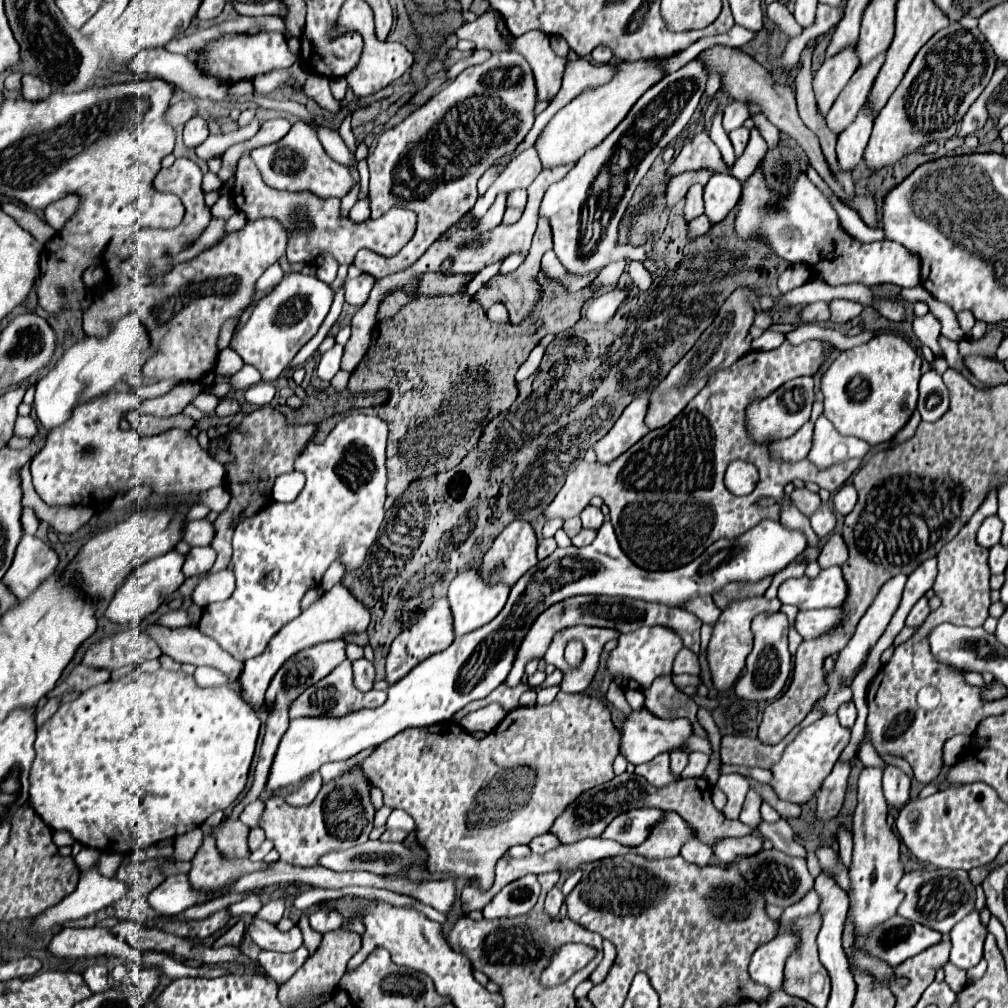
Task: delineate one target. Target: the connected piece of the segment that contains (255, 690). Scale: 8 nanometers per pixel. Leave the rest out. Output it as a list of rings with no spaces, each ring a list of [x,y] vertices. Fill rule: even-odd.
[[[338,582],[328,592],[324,592],[314,604],[310,604],[306,610],[302,610],[302,614],[296,620],[286,624],[272,638],[272,642],[268,642],[268,648],[260,656],[246,662],[244,680],[240,680],[240,684],[244,684],[242,698],[246,702],[250,702],[252,706],[264,704],[264,692],[266,692],[272,676],[278,672],[278,668],[284,664],[284,660],[288,660],[288,656],[292,656],[294,652],[300,652],[308,646],[316,646],[320,642],[338,640],[348,632],[364,632],[368,628],[368,624],[370,624],[370,610],[364,608],[364,604],[360,600],[356,600],[352,596],[352,592],[348,592],[348,588]]]

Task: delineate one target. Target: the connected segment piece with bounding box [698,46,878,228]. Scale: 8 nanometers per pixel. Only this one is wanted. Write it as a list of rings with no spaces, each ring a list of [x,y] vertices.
[[[726,46],[710,48],[710,50],[702,52],[702,54],[698,56],[698,60],[704,60],[704,62],[706,62],[706,68],[710,66],[710,68],[708,68],[710,74],[720,74],[720,76],[722,76],[722,90],[728,92],[730,98],[746,100],[746,102],[750,102],[750,104],[756,102],[756,104],[762,108],[762,112],[766,114],[766,118],[768,118],[780,132],[792,136],[792,138],[802,146],[802,150],[806,152],[806,156],[808,156],[808,160],[810,160],[810,166],[812,166],[812,168],[820,174],[820,178],[830,186],[830,190],[836,194],[836,198],[838,198],[842,204],[846,204],[848,208],[852,208],[852,210],[862,218],[862,222],[864,222],[866,226],[878,228],[878,216],[876,216],[876,200],[874,200],[874,196],[854,196],[854,198],[850,198],[850,200],[846,198],[846,194],[844,194],[840,182],[834,178],[834,174],[832,174],[832,170],[830,170],[830,166],[828,166],[828,162],[826,162],[826,158],[824,158],[824,154],[822,154],[822,150],[820,150],[820,144],[818,144],[816,134],[814,134],[812,130],[808,130],[808,128],[804,126],[804,122],[800,120],[800,116],[798,116],[798,112],[796,112],[794,92],[792,92],[790,86],[776,84],[776,82],[772,80],[772,76],[770,76],[760,64],[756,64],[748,54],[742,54],[742,52],[734,50],[734,48],[726,48]]]

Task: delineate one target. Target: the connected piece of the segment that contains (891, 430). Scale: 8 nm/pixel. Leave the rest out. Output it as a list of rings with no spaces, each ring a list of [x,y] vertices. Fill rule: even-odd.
[[[878,334],[868,344],[840,352],[822,376],[824,416],[840,434],[862,438],[870,446],[892,440],[916,410],[920,366],[916,350],[894,334]]]

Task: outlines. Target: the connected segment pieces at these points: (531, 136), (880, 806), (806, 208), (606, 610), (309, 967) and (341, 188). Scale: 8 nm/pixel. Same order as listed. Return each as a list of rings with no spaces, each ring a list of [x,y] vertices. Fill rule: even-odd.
[[[574,60],[574,62],[568,62],[566,64],[566,74],[564,74],[564,82],[562,82],[562,88],[560,92],[554,96],[554,100],[550,102],[550,106],[536,116],[536,122],[532,126],[532,130],[528,132],[528,136],[524,138],[524,142],[516,148],[516,156],[520,150],[526,150],[530,148],[538,134],[544,130],[544,126],[552,120],[552,116],[564,108],[574,96],[578,96],[580,92],[584,92],[586,88],[590,86],[596,86],[596,84],[604,84],[608,78],[614,76],[614,66],[612,64],[604,64],[604,66],[594,66],[590,64],[588,60]]]
[[[864,768],[858,780],[858,806],[854,812],[854,856],[850,868],[850,906],[856,932],[866,932],[868,928],[892,918],[902,900],[902,892],[896,892],[896,884],[904,874],[900,862],[900,842],[886,824],[886,814],[888,804],[882,796],[882,770]]]
[[[756,170],[742,186],[742,198],[736,216],[736,234],[742,238],[762,236],[762,240],[790,264],[806,264],[828,284],[862,282],[866,286],[896,284],[912,288],[920,284],[920,262],[902,244],[892,240],[864,244],[852,238],[840,224],[830,198],[818,190],[806,174],[798,176],[792,194],[776,196],[766,188],[764,176]]]
[[[574,596],[574,598],[568,598],[560,604],[554,604],[552,608],[544,610],[536,618],[532,628],[528,630],[528,636],[524,638],[524,644],[520,644],[520,652],[516,654],[516,664],[506,678],[506,684],[516,686],[524,676],[526,662],[532,660],[532,658],[542,658],[546,648],[550,646],[552,636],[556,632],[560,632],[562,628],[576,626],[576,624],[612,628],[620,634],[632,632],[632,630],[642,628],[642,626],[666,626],[682,638],[682,644],[688,650],[692,650],[694,654],[700,654],[700,626],[702,626],[702,622],[696,620],[696,616],[692,616],[690,612],[684,612],[682,608],[672,608],[672,606],[666,606],[666,604],[644,602],[644,600],[636,600],[636,598],[624,598],[624,596]]]
[[[332,930],[324,934],[320,948],[316,954],[312,954],[298,970],[296,974],[284,982],[278,990],[278,998],[284,1006],[290,1006],[294,1000],[312,1000],[312,996],[322,996],[324,992],[332,992],[338,988],[340,976],[346,972],[348,960],[360,950],[360,936],[354,932],[342,932],[342,930]]]
[[[298,120],[290,132],[276,144],[252,150],[252,160],[258,166],[264,182],[276,190],[288,192],[312,192],[318,198],[344,198],[354,188],[354,178],[350,170],[334,162],[318,140],[316,128]]]

